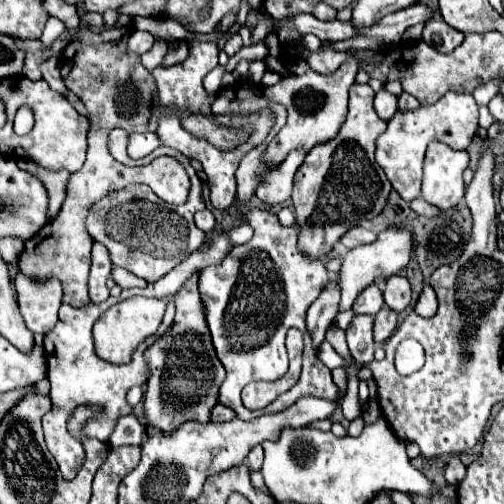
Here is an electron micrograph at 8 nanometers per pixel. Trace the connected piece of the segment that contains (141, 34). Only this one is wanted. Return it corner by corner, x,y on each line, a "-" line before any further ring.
132,31
130,37
128,37
128,51
142,55
154,45
154,41
156,41
154,35
148,33
148,31

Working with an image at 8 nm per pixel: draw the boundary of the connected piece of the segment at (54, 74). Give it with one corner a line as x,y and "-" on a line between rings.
48,57
42,65
42,77
48,81
48,85
54,89
54,91
60,91
62,95
66,93
66,85
60,77
60,67
58,67
58,57

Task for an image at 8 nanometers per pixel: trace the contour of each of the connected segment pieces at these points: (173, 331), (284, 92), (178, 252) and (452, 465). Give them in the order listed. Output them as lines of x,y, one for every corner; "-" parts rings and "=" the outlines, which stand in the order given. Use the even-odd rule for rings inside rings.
200,273
192,275
172,297
176,305
176,319
172,327
144,351
144,359
150,369
150,379
144,393
144,411
148,415
148,425
164,435
172,435
172,431
186,421
212,423
212,409
218,403
220,383
226,375
224,365
216,359
216,349
212,347
212,337
204,315
204,301
200,299
198,291
198,277
-
184,339
198,339
196,351
192,351
=
304,59
288,61
288,69
294,75
282,77
276,83
276,87
264,89
264,97
268,101
282,103
286,107
286,111
288,111
288,123
286,123
286,127
268,143
268,147
266,147
264,155
262,155
262,161
268,167
272,167
272,169
280,167
280,163
288,157
290,151
302,149
306,153
312,147
334,139
334,135
344,125
346,113
348,113
348,91
352,87
354,79
356,79
358,61
356,59
348,59
332,75
320,75
320,73
312,71
=
116,129
116,145
118,147
122,145
122,149
110,149
110,153
118,161
122,161
128,166
143,166
149,164
156,157
160,157
160,155
170,155
170,157
178,159
188,169
188,177
192,181
190,199
184,205
164,203
156,193
150,191
150,187
132,185
130,189
112,191
112,195
106,195
104,199
96,201
88,211
86,229
88,229
88,233
92,235
94,241
102,243
108,249
112,263
128,269
130,273
142,277
148,283
154,283
164,273
172,271
172,269
168,269
168,261
170,261
170,267
174,267
174,263
182,263
188,255
192,255
204,243
206,233
196,227
194,213
198,209
204,209
206,201
204,201
204,195
202,195
202,181
198,179
196,171
188,163
188,157
184,157
182,153
178,153
174,149
158,147
156,151
152,152
152,155
136,160
126,153
126,143
128,143
128,133
124,129
=
452,455
450,461
448,461
448,465
446,465
446,481
450,485
458,485
464,479
464,475
466,475
464,463
460,461
458,455

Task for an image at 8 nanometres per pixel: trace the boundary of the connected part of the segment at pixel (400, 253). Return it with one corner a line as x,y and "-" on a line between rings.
388,227
386,231
378,233
378,239
370,245
360,245
356,249
350,249
342,259
342,267
336,277
336,285
340,287
338,311
350,311
360,291
364,291
364,287
372,285
376,279
388,279
396,275
400,269
404,269
410,261
410,251
412,251
412,235
410,231
398,227

